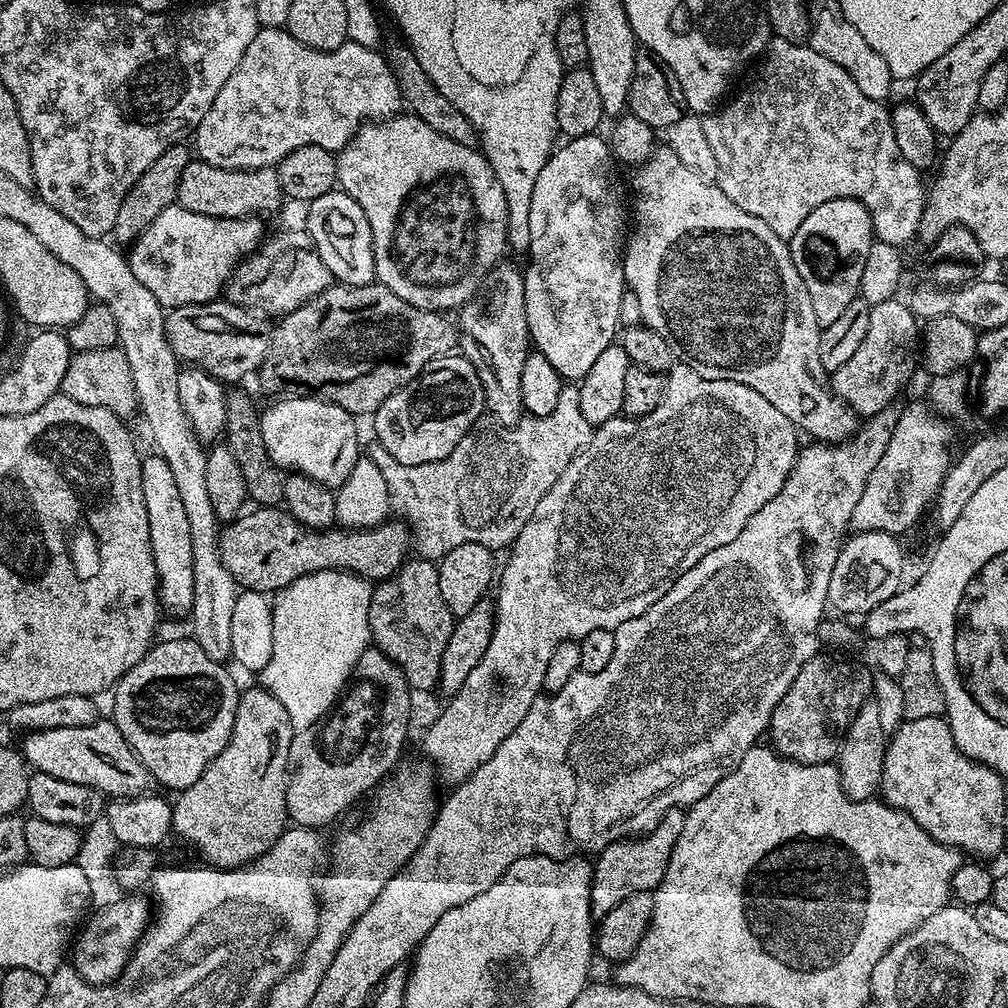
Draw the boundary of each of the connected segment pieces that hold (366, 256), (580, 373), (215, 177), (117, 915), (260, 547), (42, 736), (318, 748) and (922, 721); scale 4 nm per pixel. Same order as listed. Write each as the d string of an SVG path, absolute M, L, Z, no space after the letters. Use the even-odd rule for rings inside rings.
M333 190L322 194L322 198L307 201L308 225L306 231L318 250L318 258L326 262L326 270L339 283L362 286L376 280L374 266L374 246L370 234L370 222L366 222L366 214L350 194L342 190Z
M593 134L565 139L553 151L546 166L542 166L542 171L538 174L538 182L534 182L534 194L530 194L530 246L526 253L528 268L523 269L528 334L535 351L542 353L546 362L550 362L550 366L554 366L554 370L558 370L558 374L568 382L583 380L584 375L590 370L590 366L594 366L594 361L602 354L602 350L609 348L617 339L618 329L621 327L618 306L622 306L622 298L626 291L624 282L626 228L624 232L624 200L620 197L615 182L612 181L612 164L614 165L612 149L609 147L609 141L603 135L600 137L600 134Z
M192 158L186 170L182 170L176 203L194 214L206 214L210 218L264 218L267 212L279 210L280 200L282 193L275 167L226 170L222 166L210 166L202 159Z
M124 894L121 900L98 909L96 913L93 911L83 921L82 931L75 937L70 948L70 964L87 984L113 984L123 974L128 959L135 952L136 945L144 937L150 923L149 901L147 904L138 895Z
M256 506L253 509L220 529L222 562L237 585L249 592L275 594L306 574L324 570L353 572L369 582L389 580L410 556L412 534L399 518L389 519L373 528L333 526L316 531L299 524L283 507Z
M98 718L90 726L66 726L42 728L27 733L22 755L29 769L42 774L54 774L62 782L78 782L78 786L90 786L105 798L142 796L153 787L152 775L134 754L134 750L122 738L115 722Z
M369 646L358 658L350 680L351 687L339 697L334 710L293 735L288 755L286 810L289 821L297 828L324 830L359 796L371 793L397 767L404 752L413 696L406 674L386 653Z
M939 715L904 720L891 733L884 749L879 795L883 803L910 814L910 818L914 818L914 822L918 822L918 826L922 826L922 830L930 834L930 838L945 844L950 850L961 848L972 855L969 857L988 862L991 861L991 856L998 855L1004 848L1004 784L1005 777L1000 773L958 750L947 719Z

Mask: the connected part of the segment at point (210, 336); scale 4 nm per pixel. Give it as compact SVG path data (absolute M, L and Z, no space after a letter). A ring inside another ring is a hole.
M217 298L208 304L187 304L171 309L165 315L164 325L177 361L206 370L218 381L229 382L251 372L253 375L266 358L270 328L259 318L247 307Z

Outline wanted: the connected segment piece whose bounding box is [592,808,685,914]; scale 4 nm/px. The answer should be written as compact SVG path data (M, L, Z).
M671 808L652 832L646 832L639 838L618 840L599 852L592 869L593 913L609 912L618 906L618 902L630 898L635 892L652 892L657 888L668 869L678 834L682 834L684 817L685 813L681 809Z

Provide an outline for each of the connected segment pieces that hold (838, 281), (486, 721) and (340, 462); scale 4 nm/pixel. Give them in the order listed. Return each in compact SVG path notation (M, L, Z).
M850 198L822 202L822 206L810 210L802 226L798 226L792 239L787 241L794 266L798 266L802 282L806 282L810 306L814 306L814 318L818 318L821 329L838 322L838 318L857 303L866 254L870 254L873 242L872 219L866 206Z
M679 362L673 363L667 373L664 396L653 412L635 418L608 420L593 431L592 441L572 459L566 470L562 470L558 482L554 482L546 498L538 502L534 514L530 514L530 522L522 526L518 538L510 546L508 561L502 564L498 572L496 596L494 592L496 621L490 646L486 646L482 662L478 662L478 666L470 670L466 682L462 682L462 690L458 690L458 694L445 703L448 705L441 710L440 717L429 726L428 733L424 736L424 752L432 759L433 766L440 771L441 778L448 786L455 786L470 778L470 774L474 774L474 770L478 770L478 766L482 766L482 762L486 762L494 754L494 750L498 750L498 746L502 746L502 742L506 742L506 738L514 734L514 726L518 726L518 722L526 718L526 714L532 709L532 703L541 695L546 678L546 662L550 662L554 650L558 650L562 642L579 642L583 636L590 634L590 630L614 630L622 626L622 622L630 622L630 618L646 614L646 610L650 610L650 606L654 606L654 602L658 602L662 594L666 594L666 590L670 590L670 586L674 586L674 582L678 582L678 578L682 578L682 574L690 570L690 566L702 562L702 558L706 558L710 550L718 550L718 546L726 546L726 542L734 542L734 538L742 534L746 522L750 522L750 518L754 518L754 514L758 514L758 510L762 510L762 506L766 506L766 502L770 502L770 498L774 498L774 494L782 490L790 470L796 465L796 436L798 437L796 425L790 422L790 418L786 418L786 414L782 414L782 410L770 406L770 402L766 402L766 398L762 398L758 390L750 390L750 386L742 386L742 382L733 380L707 380Z
M289 396L266 407L260 414L262 442L268 457L281 470L291 470L310 477L328 489L335 490L350 478L350 470L362 459L357 417L342 406L320 400L317 396Z

